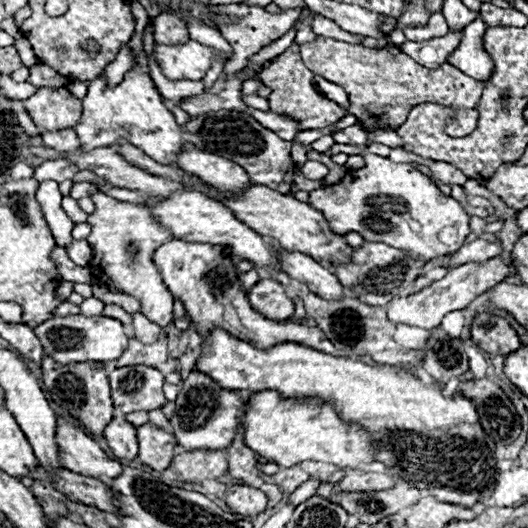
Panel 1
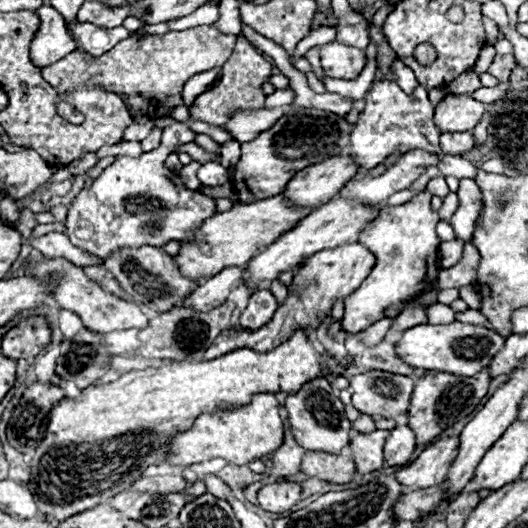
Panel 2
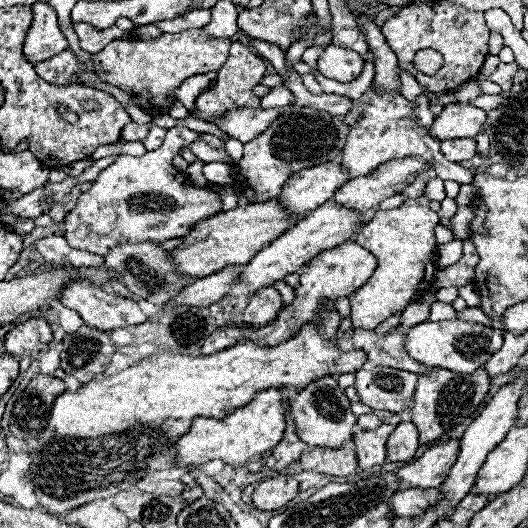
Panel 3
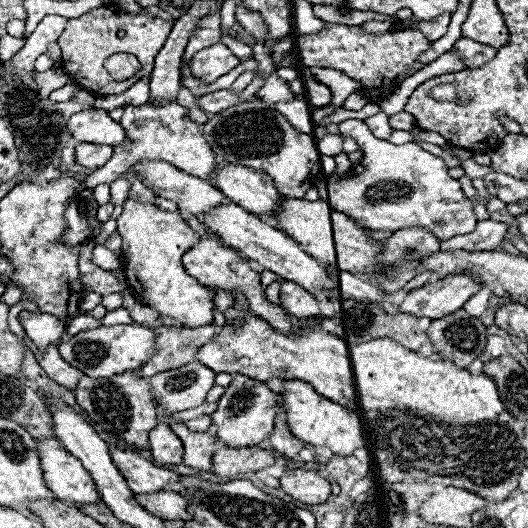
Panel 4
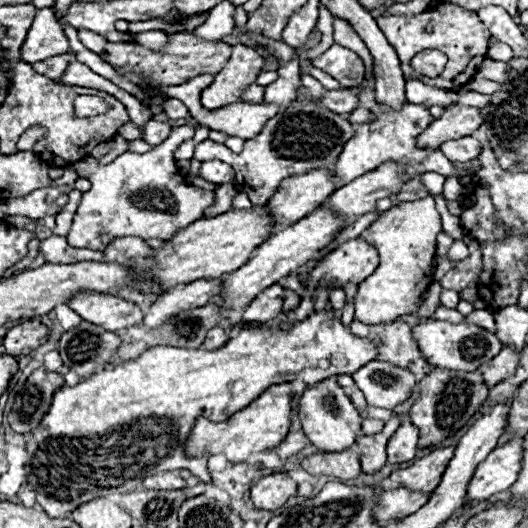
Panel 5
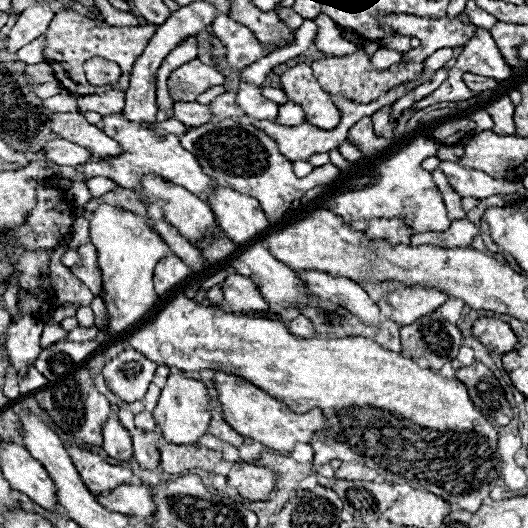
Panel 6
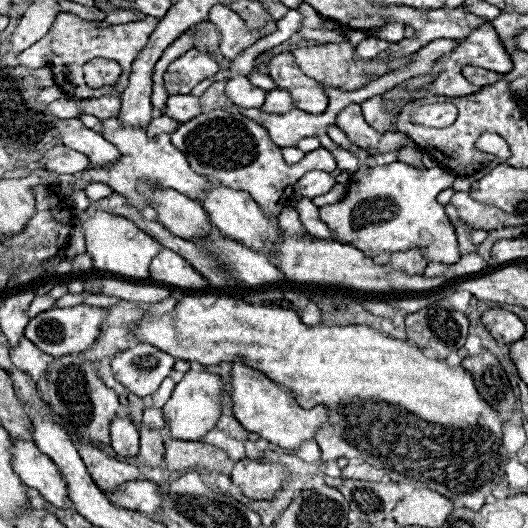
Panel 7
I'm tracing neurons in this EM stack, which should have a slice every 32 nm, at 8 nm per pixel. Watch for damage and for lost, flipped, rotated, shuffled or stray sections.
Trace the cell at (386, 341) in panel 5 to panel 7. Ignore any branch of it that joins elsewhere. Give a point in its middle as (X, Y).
(114, 337)

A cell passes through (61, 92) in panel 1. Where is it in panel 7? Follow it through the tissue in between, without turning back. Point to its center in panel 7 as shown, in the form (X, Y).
(102, 154)

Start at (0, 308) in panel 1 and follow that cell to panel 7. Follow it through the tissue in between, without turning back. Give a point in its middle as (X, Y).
(12, 317)

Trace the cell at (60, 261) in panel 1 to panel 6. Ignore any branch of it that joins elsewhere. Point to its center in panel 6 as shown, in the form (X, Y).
(66, 287)

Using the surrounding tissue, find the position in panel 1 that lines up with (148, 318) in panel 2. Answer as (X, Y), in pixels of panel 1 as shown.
(387, 312)

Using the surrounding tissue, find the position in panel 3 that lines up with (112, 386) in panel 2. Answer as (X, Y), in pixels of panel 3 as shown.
(112, 383)

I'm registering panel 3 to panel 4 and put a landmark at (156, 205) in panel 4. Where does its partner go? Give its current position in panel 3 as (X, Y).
(399, 203)

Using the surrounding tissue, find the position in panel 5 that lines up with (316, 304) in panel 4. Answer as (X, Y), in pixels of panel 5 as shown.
(245, 311)

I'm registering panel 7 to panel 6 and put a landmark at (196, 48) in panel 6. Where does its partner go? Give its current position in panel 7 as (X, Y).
(194, 38)

